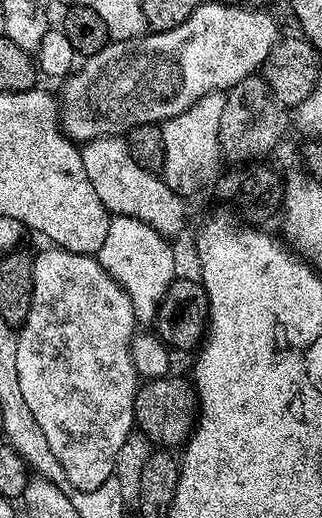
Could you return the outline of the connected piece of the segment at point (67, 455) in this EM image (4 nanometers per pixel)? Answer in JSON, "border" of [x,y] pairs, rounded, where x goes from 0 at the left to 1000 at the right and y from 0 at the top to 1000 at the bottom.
{"border":[[[149,477],[140,488],[112,488],[99,498],[99,591],[81,608],[71,627],[59,629],[50,654],[50,691],[56,693],[56,741],[68,745],[68,764],[93,778],[93,793],[106,809],[118,809],[118,824],[130,824],[130,840],[143,840],[143,855],[155,855],[155,871],[168,871],[168,886],[199,911],[202,931],[227,946],[252,952],[289,952],[329,925],[363,911],[360,888],[398,851],[398,842],[416,836],[416,770],[429,749],[429,722],[410,699],[410,653],[429,641],[422,602],[404,585],[404,569],[373,552],[320,515],[295,494],[270,488],[220,488],[183,477]]]}

